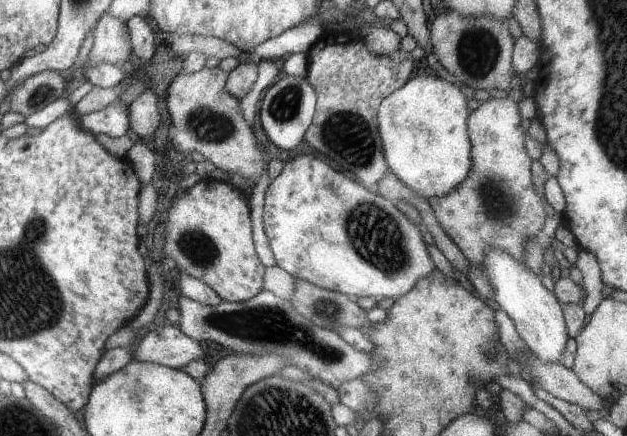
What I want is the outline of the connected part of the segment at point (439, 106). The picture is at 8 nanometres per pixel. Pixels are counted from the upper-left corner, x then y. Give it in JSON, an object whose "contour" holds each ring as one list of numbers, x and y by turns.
{"contour":[[421,75,410,78,378,108,379,132,389,170,427,200,446,195,471,170,468,101,467,90,457,82]]}

